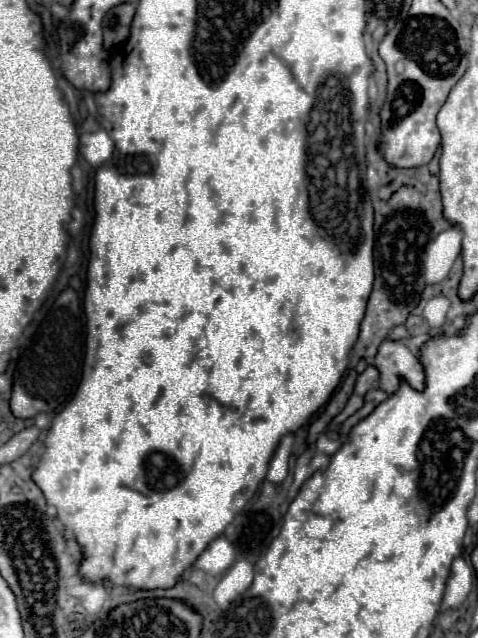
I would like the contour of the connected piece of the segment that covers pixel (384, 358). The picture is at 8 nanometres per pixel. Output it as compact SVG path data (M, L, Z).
M383 341L373 363L381 373L379 387L389 395L399 389L401 381L409 383L415 391L425 389L425 369L403 341Z

